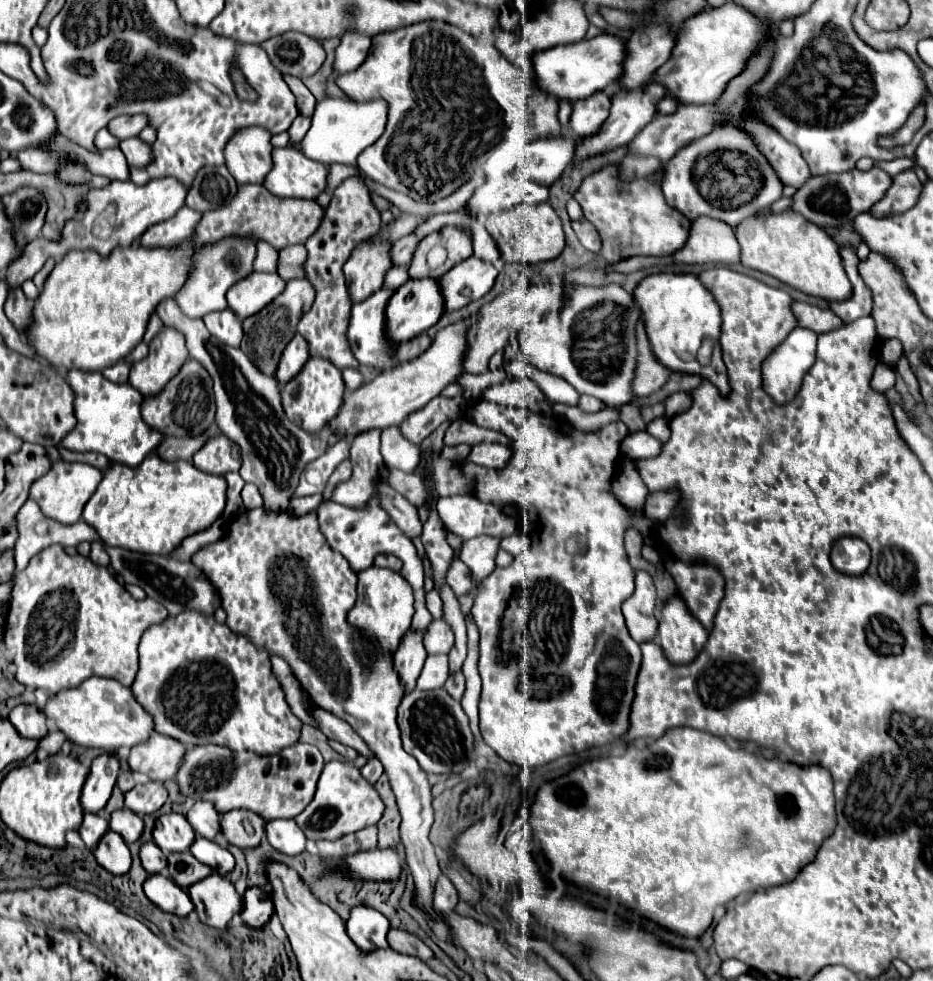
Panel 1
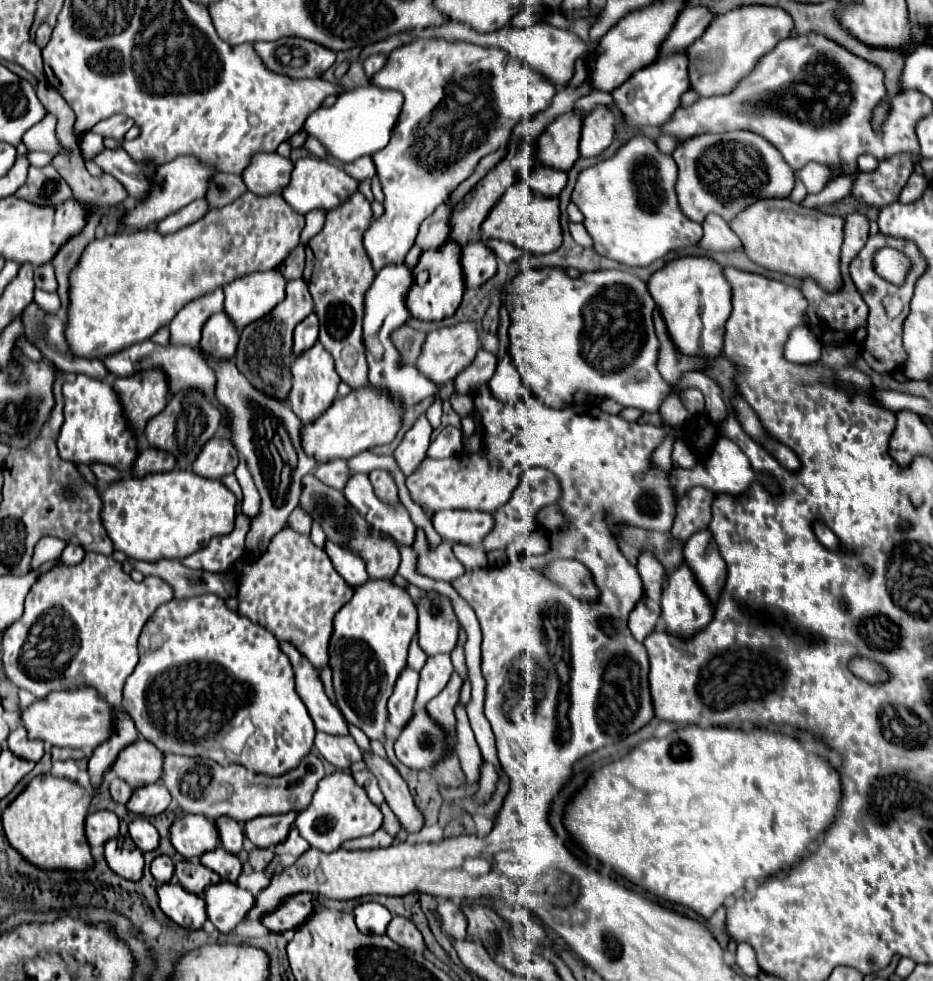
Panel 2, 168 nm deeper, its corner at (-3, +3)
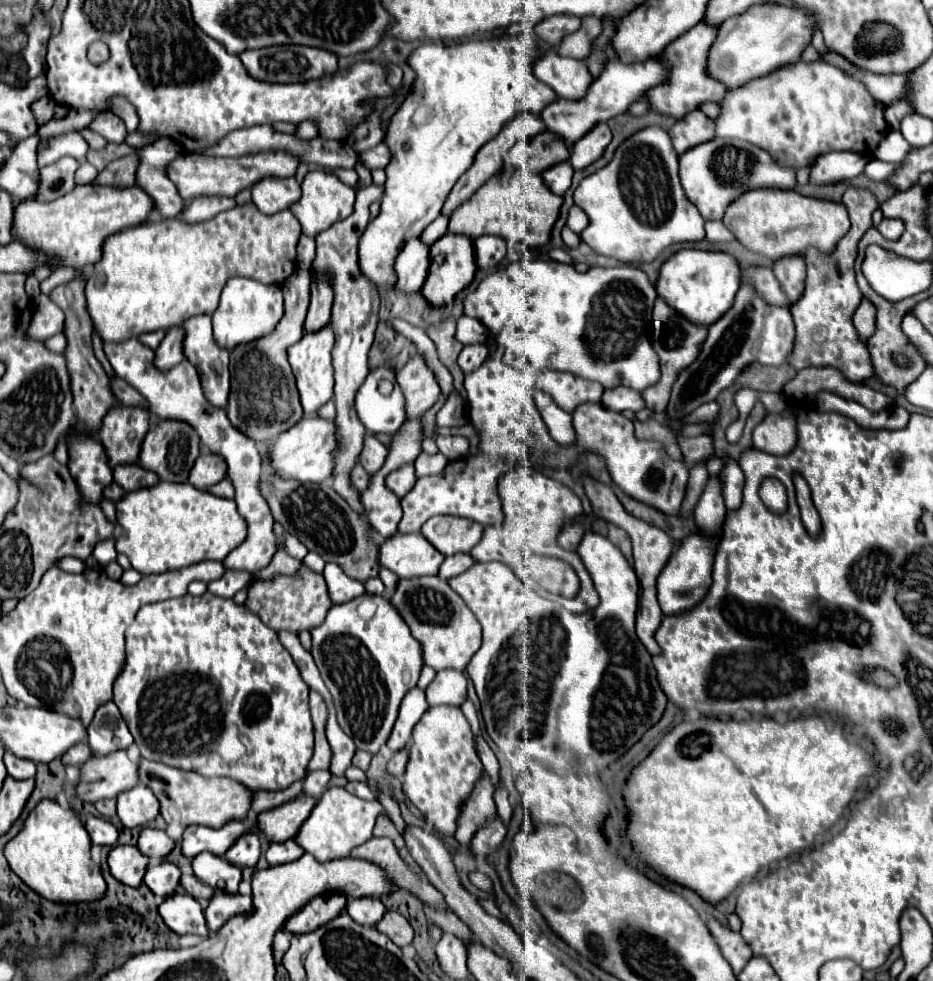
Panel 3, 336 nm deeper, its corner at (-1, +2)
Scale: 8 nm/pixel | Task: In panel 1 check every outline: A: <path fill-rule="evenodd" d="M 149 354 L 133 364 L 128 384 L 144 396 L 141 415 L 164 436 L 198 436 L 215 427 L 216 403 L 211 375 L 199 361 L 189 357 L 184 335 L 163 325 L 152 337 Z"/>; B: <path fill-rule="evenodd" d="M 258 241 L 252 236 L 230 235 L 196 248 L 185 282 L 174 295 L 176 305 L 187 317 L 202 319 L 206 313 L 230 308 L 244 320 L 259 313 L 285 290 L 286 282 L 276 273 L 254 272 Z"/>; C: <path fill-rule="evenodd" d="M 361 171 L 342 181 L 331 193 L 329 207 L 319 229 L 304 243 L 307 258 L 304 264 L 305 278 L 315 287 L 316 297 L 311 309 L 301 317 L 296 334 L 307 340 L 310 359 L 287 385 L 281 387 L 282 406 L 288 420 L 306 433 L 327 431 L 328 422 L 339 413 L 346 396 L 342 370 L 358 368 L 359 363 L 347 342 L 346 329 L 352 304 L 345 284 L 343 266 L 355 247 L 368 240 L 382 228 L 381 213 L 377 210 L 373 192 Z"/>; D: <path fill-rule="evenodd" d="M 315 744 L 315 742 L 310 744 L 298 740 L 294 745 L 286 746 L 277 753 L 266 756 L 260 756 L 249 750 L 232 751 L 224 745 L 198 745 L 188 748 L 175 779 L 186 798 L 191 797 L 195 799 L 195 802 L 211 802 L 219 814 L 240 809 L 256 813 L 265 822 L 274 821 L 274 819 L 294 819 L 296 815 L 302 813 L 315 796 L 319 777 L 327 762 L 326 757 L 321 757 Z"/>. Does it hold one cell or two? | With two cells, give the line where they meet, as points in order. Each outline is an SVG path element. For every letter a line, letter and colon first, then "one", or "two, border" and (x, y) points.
A: two, border (188, 356), (178, 371), (159, 392), (154, 395), (144, 396)
B: two, border (254, 272), (237, 281), (226, 292), (225, 300), (228, 307)
C: two, border (310, 358), (319, 357), (329, 360), (341, 370)
D: one

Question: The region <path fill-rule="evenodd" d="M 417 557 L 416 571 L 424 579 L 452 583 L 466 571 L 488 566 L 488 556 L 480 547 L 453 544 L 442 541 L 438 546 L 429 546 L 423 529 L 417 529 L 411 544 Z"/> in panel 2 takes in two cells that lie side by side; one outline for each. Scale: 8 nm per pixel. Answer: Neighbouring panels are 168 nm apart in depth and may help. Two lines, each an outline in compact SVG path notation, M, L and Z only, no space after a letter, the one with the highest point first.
M417 529L411 547L417 557L416 571L424 579L452 583L455 578L466 573L464 566L453 554L451 542L442 541L438 546L429 546L424 530Z
M453 544L453 554L456 556L466 571L480 569L488 566L488 556L480 547Z

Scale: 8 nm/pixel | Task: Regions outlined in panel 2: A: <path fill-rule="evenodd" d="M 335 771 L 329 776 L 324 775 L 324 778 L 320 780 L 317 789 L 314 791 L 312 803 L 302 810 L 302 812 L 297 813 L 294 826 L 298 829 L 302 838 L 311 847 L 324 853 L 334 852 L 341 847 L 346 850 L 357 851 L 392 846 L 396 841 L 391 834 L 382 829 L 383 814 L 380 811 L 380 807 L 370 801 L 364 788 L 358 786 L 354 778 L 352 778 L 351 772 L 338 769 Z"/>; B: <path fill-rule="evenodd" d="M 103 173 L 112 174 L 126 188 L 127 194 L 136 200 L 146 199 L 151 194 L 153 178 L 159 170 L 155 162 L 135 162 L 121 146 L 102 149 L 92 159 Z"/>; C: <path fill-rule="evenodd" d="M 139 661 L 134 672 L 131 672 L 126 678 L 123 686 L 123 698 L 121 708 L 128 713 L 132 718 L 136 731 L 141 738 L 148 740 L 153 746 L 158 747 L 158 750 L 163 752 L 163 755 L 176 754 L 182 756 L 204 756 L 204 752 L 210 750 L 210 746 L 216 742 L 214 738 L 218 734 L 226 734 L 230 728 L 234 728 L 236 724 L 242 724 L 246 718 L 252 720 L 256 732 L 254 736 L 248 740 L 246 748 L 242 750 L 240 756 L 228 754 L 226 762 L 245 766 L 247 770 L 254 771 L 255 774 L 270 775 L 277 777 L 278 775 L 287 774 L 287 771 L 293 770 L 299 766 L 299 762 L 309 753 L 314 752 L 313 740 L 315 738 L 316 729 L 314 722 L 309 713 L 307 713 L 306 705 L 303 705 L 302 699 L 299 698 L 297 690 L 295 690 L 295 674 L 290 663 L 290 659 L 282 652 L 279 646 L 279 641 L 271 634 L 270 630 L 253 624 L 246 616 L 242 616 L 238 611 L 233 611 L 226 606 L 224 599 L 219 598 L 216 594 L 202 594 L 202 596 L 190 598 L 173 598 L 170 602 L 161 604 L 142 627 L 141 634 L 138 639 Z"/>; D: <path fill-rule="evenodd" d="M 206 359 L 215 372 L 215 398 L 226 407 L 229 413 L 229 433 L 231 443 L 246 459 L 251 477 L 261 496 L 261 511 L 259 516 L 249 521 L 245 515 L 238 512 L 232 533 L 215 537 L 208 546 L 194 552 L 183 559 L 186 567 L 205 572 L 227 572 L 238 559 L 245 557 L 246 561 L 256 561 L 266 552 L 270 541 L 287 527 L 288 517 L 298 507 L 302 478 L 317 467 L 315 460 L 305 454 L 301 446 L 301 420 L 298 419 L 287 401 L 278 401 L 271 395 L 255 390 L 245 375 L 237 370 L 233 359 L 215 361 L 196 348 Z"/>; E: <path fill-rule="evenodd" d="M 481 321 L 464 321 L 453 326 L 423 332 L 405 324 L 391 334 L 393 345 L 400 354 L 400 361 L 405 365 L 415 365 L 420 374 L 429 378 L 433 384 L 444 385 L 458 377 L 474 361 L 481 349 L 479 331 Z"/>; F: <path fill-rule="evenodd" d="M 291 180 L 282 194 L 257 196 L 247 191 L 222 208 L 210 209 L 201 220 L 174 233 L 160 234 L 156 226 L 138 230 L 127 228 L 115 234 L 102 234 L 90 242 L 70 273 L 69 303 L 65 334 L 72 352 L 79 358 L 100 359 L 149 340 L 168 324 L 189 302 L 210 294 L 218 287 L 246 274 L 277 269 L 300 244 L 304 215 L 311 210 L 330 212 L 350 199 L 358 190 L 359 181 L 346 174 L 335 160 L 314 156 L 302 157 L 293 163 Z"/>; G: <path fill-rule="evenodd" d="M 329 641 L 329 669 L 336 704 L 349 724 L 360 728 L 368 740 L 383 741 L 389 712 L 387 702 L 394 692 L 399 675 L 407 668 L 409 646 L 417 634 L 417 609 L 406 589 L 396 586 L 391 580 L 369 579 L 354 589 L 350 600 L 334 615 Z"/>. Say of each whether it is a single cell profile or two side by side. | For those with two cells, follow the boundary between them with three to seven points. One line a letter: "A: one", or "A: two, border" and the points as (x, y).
A: two, border (381, 827), (368, 835), (348, 839), (342, 846)
B: one
C: one
D: two, border (251, 521), (249, 529), (245, 533), (245, 556)
E: two, border (427, 332), (415, 359), (415, 364)
F: two, border (281, 194), (281, 197), (295, 211), (303, 215)
G: one

